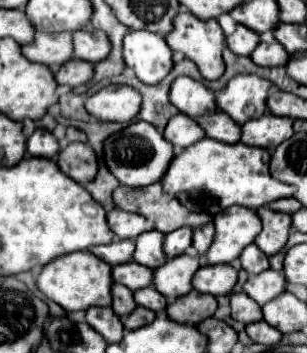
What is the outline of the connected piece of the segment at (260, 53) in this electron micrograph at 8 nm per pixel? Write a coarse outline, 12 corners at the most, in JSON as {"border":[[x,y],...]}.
{"border":[[261,42],[253,54],[259,66],[285,66],[287,50]]}

